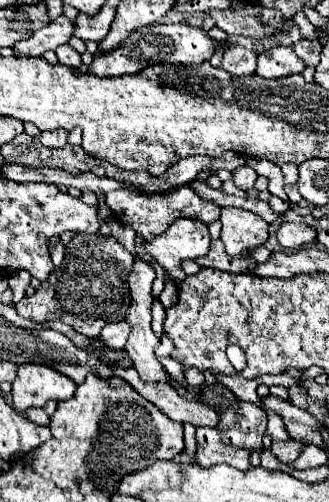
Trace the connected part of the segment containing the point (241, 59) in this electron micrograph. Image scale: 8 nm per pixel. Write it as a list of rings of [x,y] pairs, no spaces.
[[[232,46],[232,48],[224,50],[222,68],[226,72],[230,72],[232,76],[254,74],[254,70],[256,70],[256,52],[254,50],[246,50],[242,46]]]

